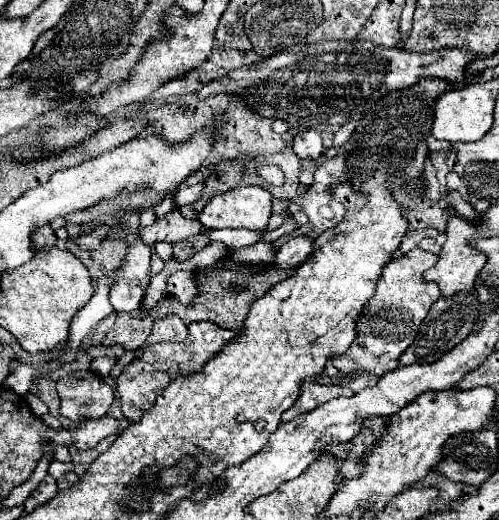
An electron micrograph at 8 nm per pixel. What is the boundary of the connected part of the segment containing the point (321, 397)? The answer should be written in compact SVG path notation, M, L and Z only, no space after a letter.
M304 381L302 383L302 393L296 401L296 405L292 405L292 409L284 411L284 417L282 421L290 421L292 417L298 417L300 413L306 413L306 411L312 411L316 409L316 405L322 405L330 399L337 397L351 397L353 392L342 385L320 385L320 383L314 383L314 381Z

